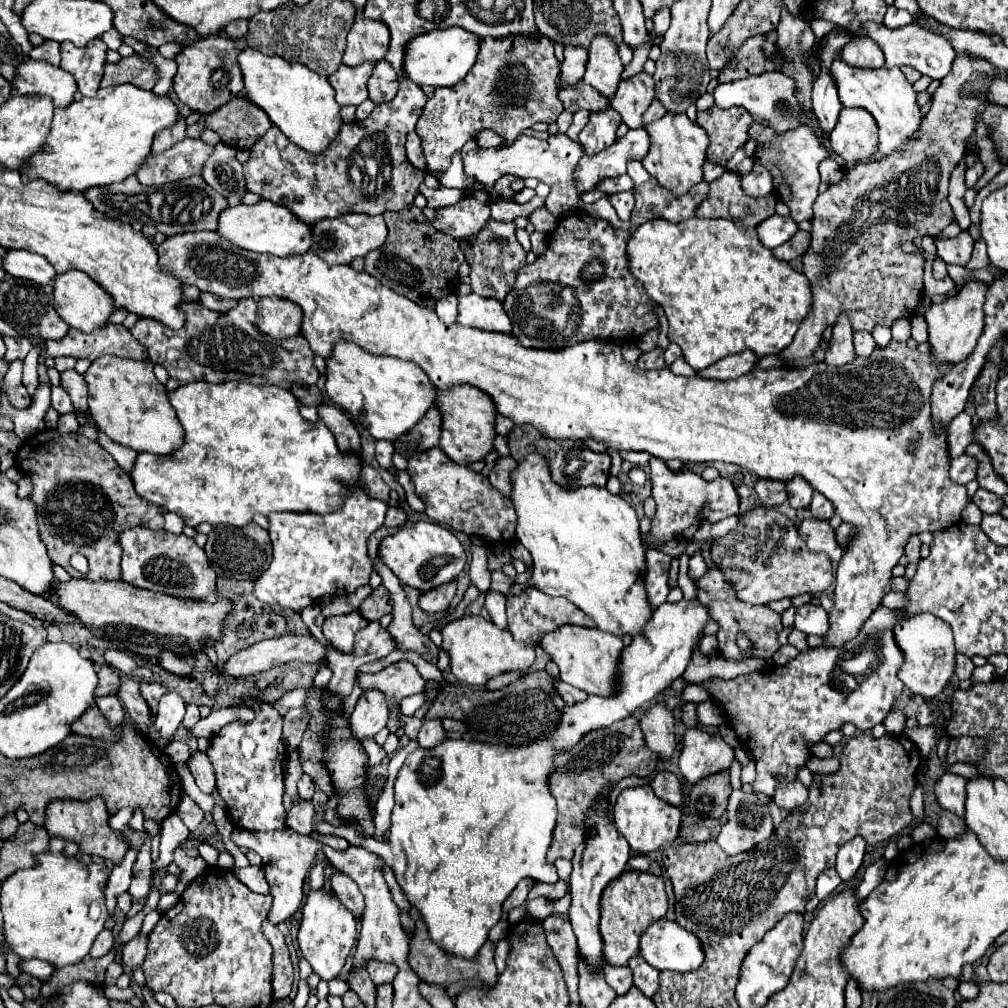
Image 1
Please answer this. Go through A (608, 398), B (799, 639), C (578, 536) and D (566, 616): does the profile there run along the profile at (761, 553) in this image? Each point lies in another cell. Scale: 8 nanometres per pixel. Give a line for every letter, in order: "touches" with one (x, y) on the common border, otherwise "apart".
A: touches (834, 580)
B: apart
C: apart
D: apart

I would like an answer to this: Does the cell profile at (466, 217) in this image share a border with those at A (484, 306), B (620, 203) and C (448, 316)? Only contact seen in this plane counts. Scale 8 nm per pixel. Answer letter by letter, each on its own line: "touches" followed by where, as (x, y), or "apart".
A: apart
B: apart
C: apart

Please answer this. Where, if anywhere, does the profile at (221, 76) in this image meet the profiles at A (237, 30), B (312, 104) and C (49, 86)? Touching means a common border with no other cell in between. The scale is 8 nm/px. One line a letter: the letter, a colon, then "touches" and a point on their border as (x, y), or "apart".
A: touches (227, 37)
B: touches (240, 72)
C: apart

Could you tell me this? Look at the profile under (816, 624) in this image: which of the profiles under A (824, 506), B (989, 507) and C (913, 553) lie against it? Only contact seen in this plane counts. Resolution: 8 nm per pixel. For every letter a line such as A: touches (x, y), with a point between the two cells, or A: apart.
A: apart
B: apart
C: apart

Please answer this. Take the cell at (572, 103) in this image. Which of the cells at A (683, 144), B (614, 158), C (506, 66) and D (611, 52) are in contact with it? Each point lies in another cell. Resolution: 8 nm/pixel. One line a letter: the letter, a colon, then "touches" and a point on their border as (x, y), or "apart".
A: apart
B: apart
C: touches (557, 94)
D: touches (594, 88)

